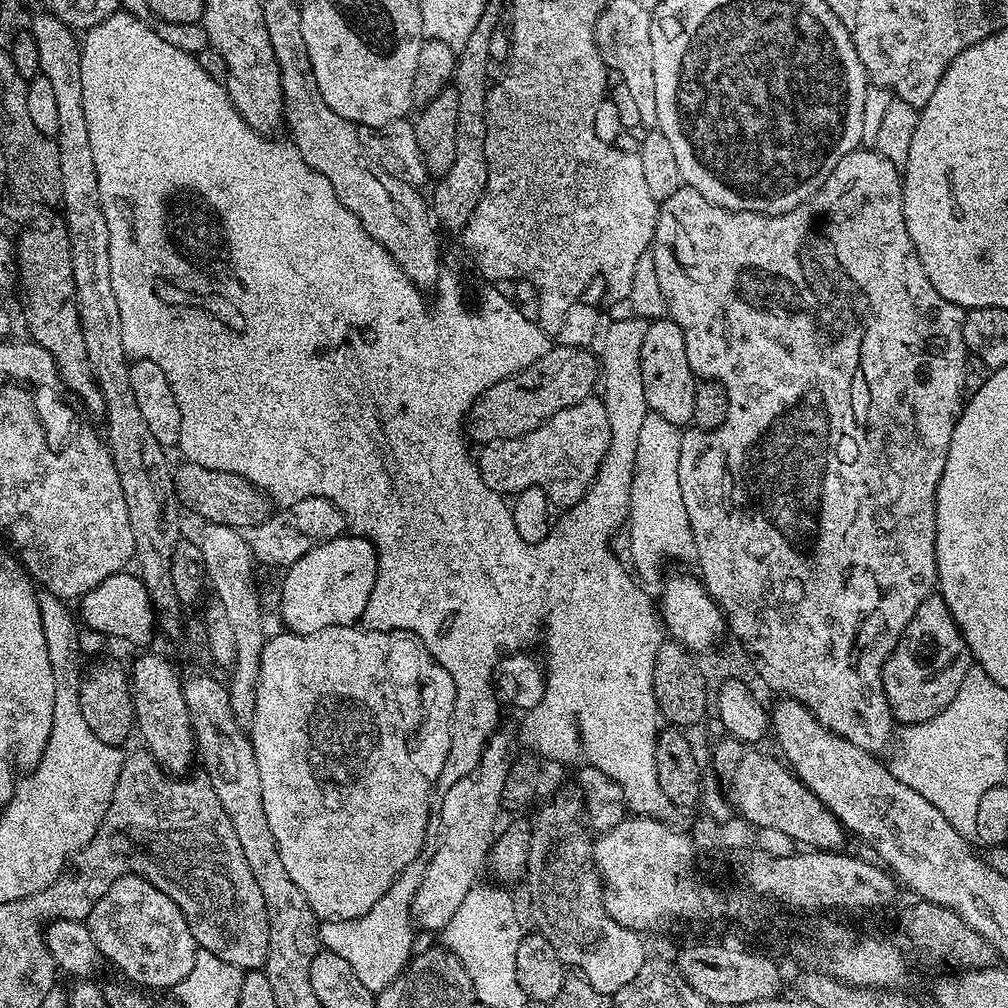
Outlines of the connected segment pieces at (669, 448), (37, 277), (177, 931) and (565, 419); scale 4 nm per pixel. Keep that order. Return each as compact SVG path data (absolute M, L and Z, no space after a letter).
M650 411L646 418L642 418L642 430L638 430L638 450L634 458L634 478L630 486L626 521L626 543L629 546L631 567L640 587L645 590L657 589L661 585L664 560L680 562L680 540L686 540L692 532L690 518L686 518L686 505L682 503L682 490L678 490L681 435L677 425L666 422L666 418Z
M28 226L23 229L24 232L20 237L15 237L14 240L14 264L18 269L18 280L20 276L20 288L24 291L24 304L28 307L28 332L31 343L42 346L56 359L56 369L60 372L60 379L64 382L64 387L69 393L76 392L76 396L89 408L90 411L96 414L103 413L104 399L102 398L102 390L96 384L96 375L92 372L92 363L86 354L86 338L82 338L82 326L80 325L80 311L76 305L76 283L74 282L74 266L72 265L72 242L68 237L67 227L59 226L60 228L36 228L40 226Z
M132 874L117 876L115 877L114 884L117 884L116 892L118 895L132 896L132 912L124 912L121 914L120 920L116 920L115 914L112 913L112 900L108 897L108 894L101 895L97 899L96 905L93 906L92 912L88 915L86 923L96 945L100 947L101 957L105 961L110 960L120 970L121 974L119 973L119 975L125 981L131 982L141 989L175 989L176 985L182 982L182 978L186 978L186 974L190 974L190 970L194 970L198 945L194 934L191 933L190 926L184 922L179 925L180 928L156 928L154 921L144 920L144 890L147 890L154 898L161 895L158 886L154 886L144 876Z
M586 397L566 410L558 410L542 426L509 440L495 440L478 452L482 478L490 490L501 494L517 494L527 487L538 487L548 495L552 506L567 510L587 494L610 446L610 418L603 399Z

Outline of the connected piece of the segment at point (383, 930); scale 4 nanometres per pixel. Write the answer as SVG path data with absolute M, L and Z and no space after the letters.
M429 823L418 858L414 858L414 862L410 862L410 866L406 866L402 874L398 874L398 878L394 878L390 890L386 890L386 894L382 894L382 898L378 898L378 902L374 902L374 906L370 906L366 914L353 920L325 920L319 925L319 943L327 951L346 958L358 981L362 982L362 986L368 988L372 994L391 989L392 983L396 979L396 983L401 979L414 954L414 947L412 948L414 894L418 894L422 874L426 874L426 866L430 858L434 858L434 850L438 850L441 835L439 823Z

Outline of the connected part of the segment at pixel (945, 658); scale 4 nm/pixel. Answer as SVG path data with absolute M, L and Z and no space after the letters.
M939 594L926 597L922 606L914 610L914 618L907 624L895 650L883 666L883 690L893 719L901 725L906 725L934 718L935 714L940 713L946 706L950 706L954 694L958 694L958 686L962 686L962 678L973 664L972 654L964 645L964 636L954 622L954 614L950 614L950 606L946 606L946 602Z

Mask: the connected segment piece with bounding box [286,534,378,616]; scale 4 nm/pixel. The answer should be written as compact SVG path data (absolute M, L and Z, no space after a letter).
M343 534L333 540L314 546L304 557L300 557L287 569L286 579L290 582L340 582L340 590L344 594L344 612L357 612L361 616L366 610L366 602L370 602L370 594L376 581L376 547L366 537Z

